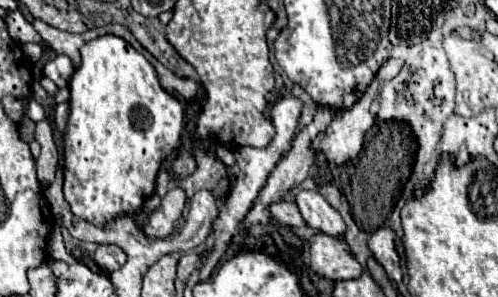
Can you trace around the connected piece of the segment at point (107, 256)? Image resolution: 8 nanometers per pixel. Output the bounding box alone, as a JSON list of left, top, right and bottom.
[95,245,127,273]

